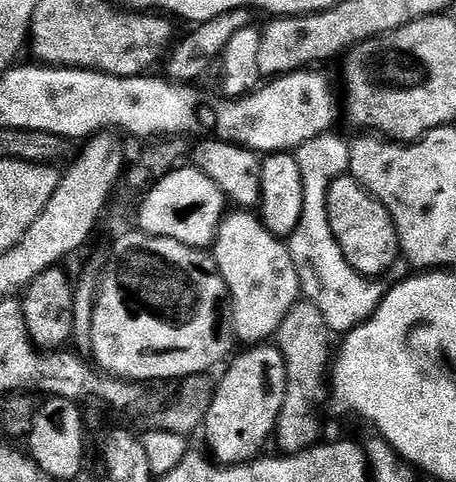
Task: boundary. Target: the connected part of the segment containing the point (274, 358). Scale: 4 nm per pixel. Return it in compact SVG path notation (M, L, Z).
M265 342L251 345L242 353L235 355L223 369L223 376L215 383L209 408L203 419L202 433L211 457L221 465L234 465L240 462L253 461L263 450L266 440L275 433L279 409L283 404L286 392L286 365L283 354L277 345Z

